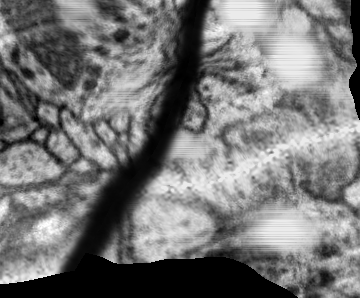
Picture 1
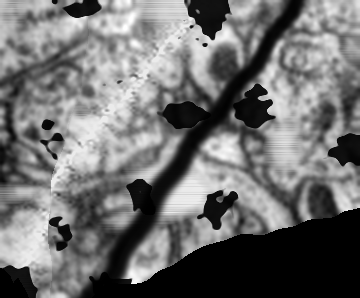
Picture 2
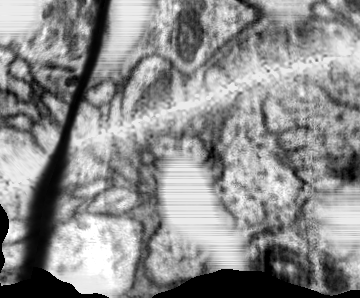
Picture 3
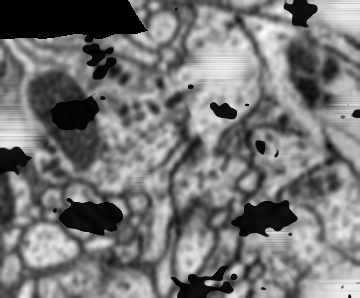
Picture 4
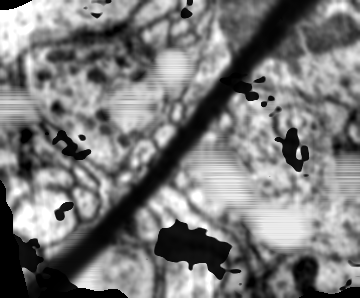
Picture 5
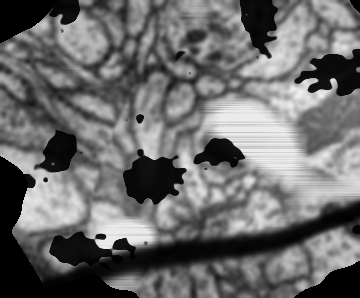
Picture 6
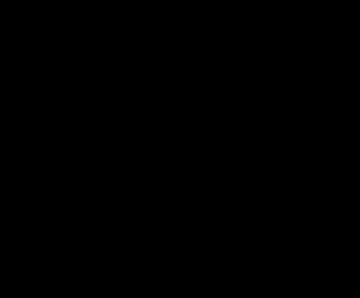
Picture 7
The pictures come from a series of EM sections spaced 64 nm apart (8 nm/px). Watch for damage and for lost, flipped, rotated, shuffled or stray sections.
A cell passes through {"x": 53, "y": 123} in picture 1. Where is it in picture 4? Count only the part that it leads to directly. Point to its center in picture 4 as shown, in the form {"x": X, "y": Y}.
{"x": 52, "y": 198}

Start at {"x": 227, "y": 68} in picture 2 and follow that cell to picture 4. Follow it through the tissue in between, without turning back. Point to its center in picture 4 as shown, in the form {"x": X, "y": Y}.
{"x": 197, "y": 242}

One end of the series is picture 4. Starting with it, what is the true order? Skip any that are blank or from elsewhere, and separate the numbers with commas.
4, 1, 3, 6, 5, 2

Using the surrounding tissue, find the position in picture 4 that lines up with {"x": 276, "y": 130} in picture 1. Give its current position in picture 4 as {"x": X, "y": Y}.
{"x": 324, "y": 178}

